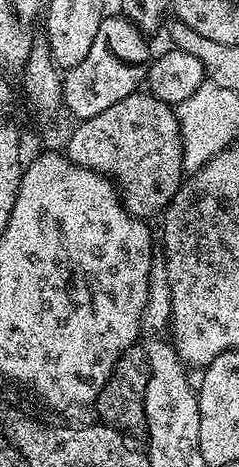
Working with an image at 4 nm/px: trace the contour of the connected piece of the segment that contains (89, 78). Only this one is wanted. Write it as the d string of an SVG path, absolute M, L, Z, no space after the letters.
M103 17L100 28L96 32L96 40L92 40L92 49L80 64L69 67L62 79L62 101L65 109L70 109L75 114L75 119L91 118L104 108L112 108L116 100L124 100L124 96L135 93L134 70L126 63L122 54L114 54L110 42L134 42L140 35L139 27L135 26L129 18Z

